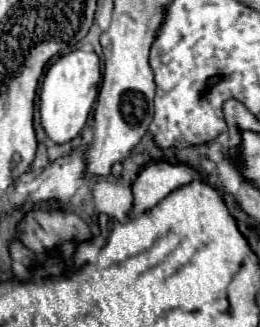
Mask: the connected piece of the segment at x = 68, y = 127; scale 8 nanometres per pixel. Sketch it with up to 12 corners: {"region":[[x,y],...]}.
{"region":[[96,52],[48,68],[40,120],[54,144],[80,134],[98,98]]}

